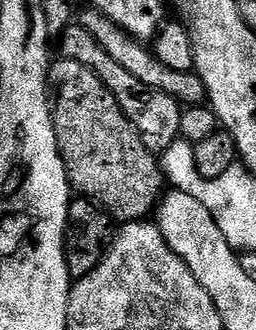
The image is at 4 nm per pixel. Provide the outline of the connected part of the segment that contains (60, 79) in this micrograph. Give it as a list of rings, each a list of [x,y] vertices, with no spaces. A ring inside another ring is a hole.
[[[58,58],[51,63],[48,73],[48,95],[52,101],[50,116],[54,119],[58,153],[64,162],[70,187],[79,197],[91,200],[97,208],[108,213],[115,222],[142,222],[155,211],[164,195],[164,173],[159,157],[144,146],[140,134],[128,122],[124,110],[112,98],[108,86],[80,62]]]

